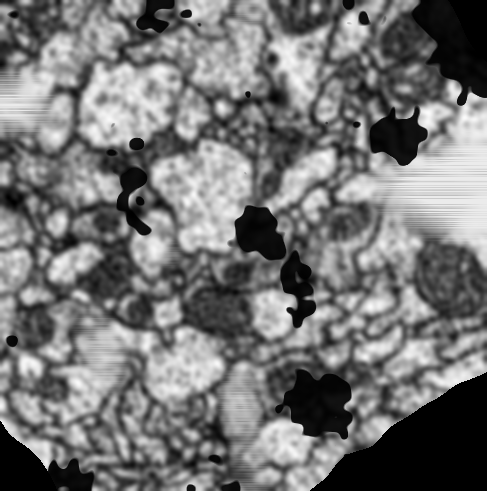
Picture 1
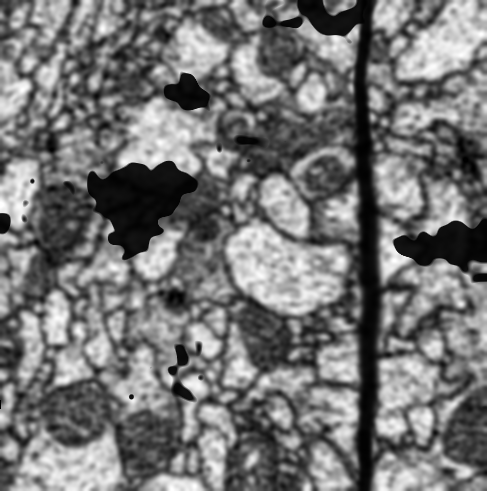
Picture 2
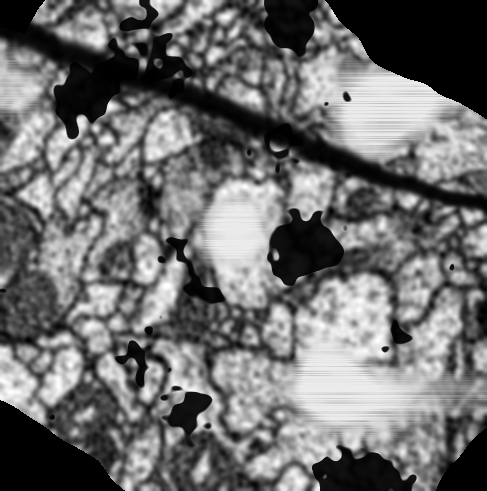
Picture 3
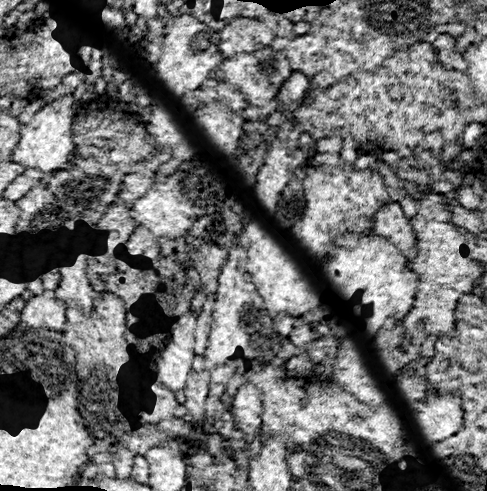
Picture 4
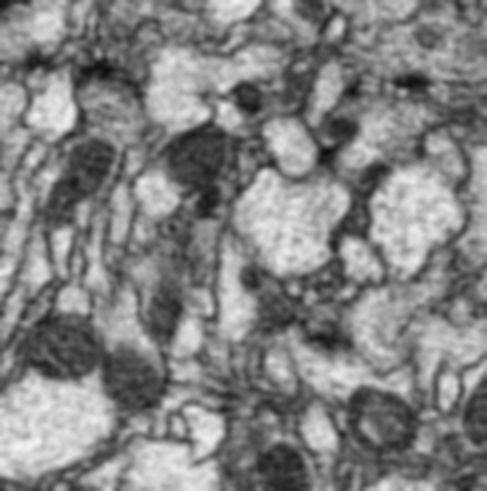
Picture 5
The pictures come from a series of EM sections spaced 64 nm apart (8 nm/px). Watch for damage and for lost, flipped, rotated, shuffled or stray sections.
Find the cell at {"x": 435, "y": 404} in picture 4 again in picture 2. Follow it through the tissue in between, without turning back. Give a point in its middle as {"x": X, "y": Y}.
{"x": 398, "y": 381}

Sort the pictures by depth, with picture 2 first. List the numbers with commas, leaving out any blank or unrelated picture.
2, 3, 1, 5, 4

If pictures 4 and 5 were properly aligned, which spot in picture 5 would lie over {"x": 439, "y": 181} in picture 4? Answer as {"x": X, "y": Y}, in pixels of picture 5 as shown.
{"x": 481, "y": 109}

